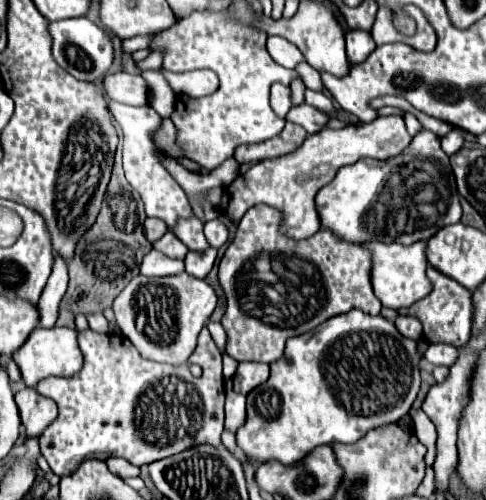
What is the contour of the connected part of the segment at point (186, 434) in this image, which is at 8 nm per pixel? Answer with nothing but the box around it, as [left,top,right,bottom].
[37,327,225,477]

